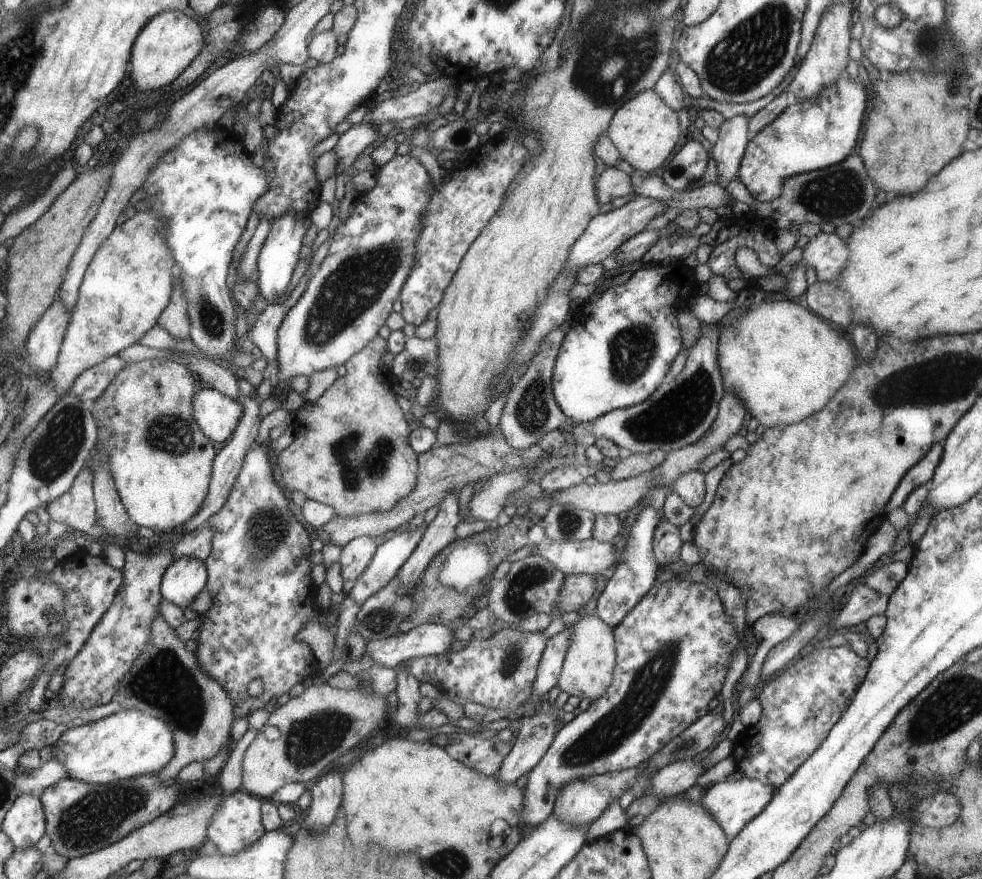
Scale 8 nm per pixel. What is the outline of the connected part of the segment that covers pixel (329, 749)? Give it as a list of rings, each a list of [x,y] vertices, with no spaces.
[[[327,683],[323,685],[312,685],[309,686],[301,696],[289,699],[286,698],[279,707],[276,708],[274,712],[272,712],[268,718],[268,721],[262,726],[259,730],[257,730],[256,738],[250,742],[246,752],[244,753],[243,758],[243,779],[241,788],[245,790],[245,796],[252,794],[253,797],[264,799],[271,799],[272,795],[276,790],[282,788],[285,784],[290,784],[290,782],[304,782],[305,784],[311,785],[317,778],[322,776],[324,772],[327,771],[328,766],[332,762],[334,762],[338,757],[352,751],[365,742],[370,741],[375,738],[375,729],[378,728],[378,724],[382,721],[384,714],[386,714],[387,709],[387,698],[378,694],[368,695],[364,693],[362,690],[345,690],[345,689],[334,689],[330,687]]]

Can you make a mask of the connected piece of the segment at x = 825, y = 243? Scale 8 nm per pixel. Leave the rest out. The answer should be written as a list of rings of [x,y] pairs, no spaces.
[[[820,231],[803,240],[802,261],[817,272],[818,281],[832,280],[844,268],[849,250],[836,233]]]

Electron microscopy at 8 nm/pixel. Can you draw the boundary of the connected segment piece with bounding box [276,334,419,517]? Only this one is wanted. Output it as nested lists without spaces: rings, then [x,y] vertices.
[[[378,334],[370,344],[346,361],[343,364],[347,370],[345,376],[338,377],[315,402],[304,402],[295,411],[293,442],[276,454],[278,476],[285,489],[290,493],[299,490],[307,499],[330,505],[335,510],[335,517],[390,510],[418,484],[419,460],[416,460],[416,454],[408,444],[410,426],[394,392],[378,382],[378,379],[387,381],[391,376],[390,369],[380,362],[386,350],[387,339]]]

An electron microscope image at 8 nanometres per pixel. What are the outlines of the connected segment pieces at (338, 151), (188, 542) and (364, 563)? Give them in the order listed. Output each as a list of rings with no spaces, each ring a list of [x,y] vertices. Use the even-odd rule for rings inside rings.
[[[361,122],[350,127],[341,135],[333,151],[337,156],[336,171],[341,174],[353,168],[354,161],[358,158],[364,148],[374,142],[379,136],[378,129],[372,122]]]
[[[206,521],[197,529],[187,532],[173,546],[173,560],[180,557],[192,557],[204,561],[210,554],[214,537],[215,530]]]
[[[366,535],[352,539],[343,546],[339,563],[343,580],[355,581],[368,568],[374,553],[376,544],[371,537]]]

